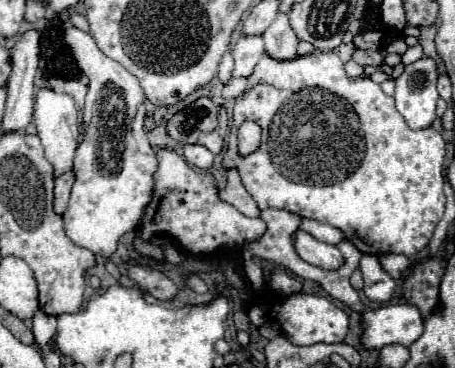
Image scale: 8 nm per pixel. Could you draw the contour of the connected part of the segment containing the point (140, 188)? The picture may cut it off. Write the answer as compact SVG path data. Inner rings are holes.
M71 28L65 30L63 40L71 48L81 72L89 78L87 102L83 108L85 132L75 154L77 180L63 214L65 234L73 244L103 258L111 258L119 238L139 226L151 200L157 158L147 142L147 132L143 130L147 114L145 94L137 78L121 64L107 58L87 32Z

